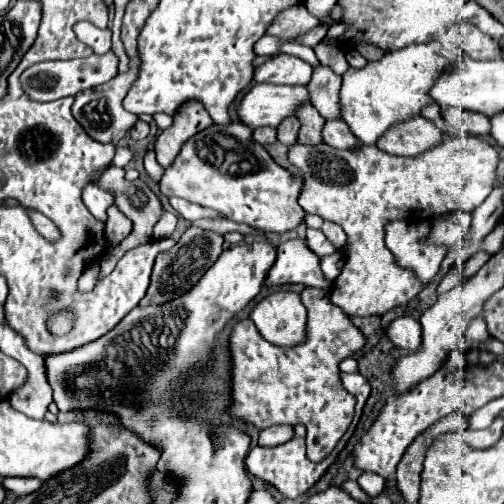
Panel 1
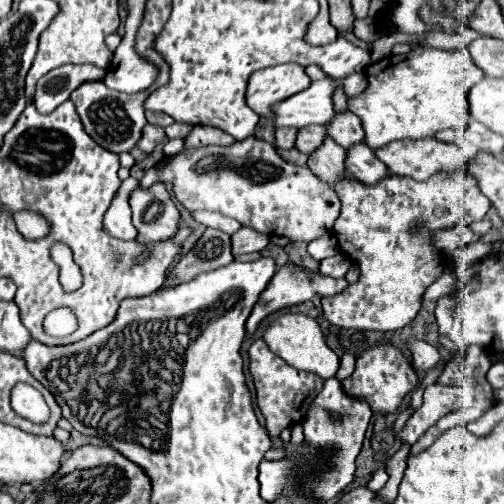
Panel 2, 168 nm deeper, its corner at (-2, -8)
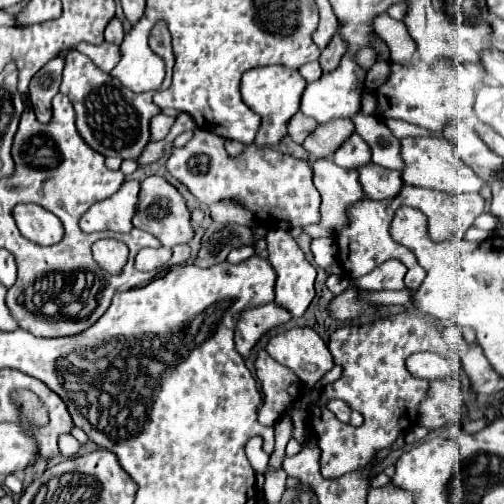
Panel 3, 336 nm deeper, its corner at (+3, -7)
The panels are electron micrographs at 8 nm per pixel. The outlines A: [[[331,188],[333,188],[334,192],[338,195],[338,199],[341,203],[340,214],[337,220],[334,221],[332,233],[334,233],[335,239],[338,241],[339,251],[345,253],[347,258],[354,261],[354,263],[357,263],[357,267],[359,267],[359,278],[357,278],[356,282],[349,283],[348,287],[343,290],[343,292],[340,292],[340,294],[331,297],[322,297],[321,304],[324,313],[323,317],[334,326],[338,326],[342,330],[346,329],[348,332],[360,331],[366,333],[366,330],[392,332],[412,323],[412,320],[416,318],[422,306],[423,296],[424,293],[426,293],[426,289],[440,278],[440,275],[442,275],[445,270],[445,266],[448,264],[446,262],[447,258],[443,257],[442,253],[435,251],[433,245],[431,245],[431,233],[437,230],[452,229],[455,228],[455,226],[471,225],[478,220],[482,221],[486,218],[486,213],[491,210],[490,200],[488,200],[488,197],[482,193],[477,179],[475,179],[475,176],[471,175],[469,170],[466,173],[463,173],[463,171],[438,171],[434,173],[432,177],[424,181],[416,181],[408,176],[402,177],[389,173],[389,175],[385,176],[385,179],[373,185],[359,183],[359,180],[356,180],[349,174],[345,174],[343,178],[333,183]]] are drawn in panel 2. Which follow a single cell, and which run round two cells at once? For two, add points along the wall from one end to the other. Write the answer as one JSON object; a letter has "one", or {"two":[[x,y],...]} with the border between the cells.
{"A":"one"}

